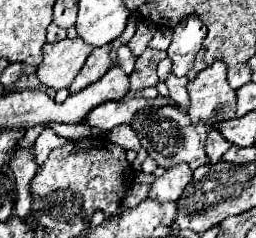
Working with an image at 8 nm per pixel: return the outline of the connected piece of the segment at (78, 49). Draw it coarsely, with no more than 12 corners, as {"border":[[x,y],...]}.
{"border":[[80,37],[46,43],[42,85],[70,87],[92,49]]}

